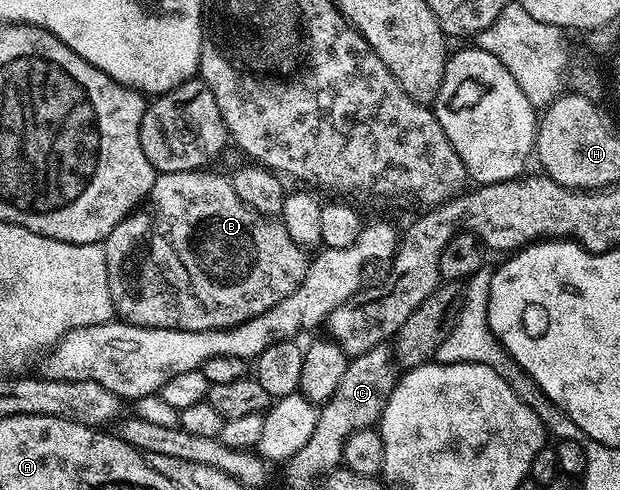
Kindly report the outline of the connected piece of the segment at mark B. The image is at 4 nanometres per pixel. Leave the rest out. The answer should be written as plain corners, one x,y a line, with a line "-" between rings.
192,169
182,173
158,173
157,178
153,180
153,186
143,207
122,219
105,238
103,244
107,259
107,279
113,300
113,311
125,324
138,325
148,329
178,329
179,331
231,329
234,325
241,325
252,317
263,315
265,311
275,307
283,299
287,299
287,295
291,295
291,291
295,291
295,287
299,287
299,283
303,283
303,275
307,271
310,258
307,256
306,250
297,245
295,239
291,239
291,235
282,221
277,217
268,217
247,207
247,203
243,203
235,195
228,176
222,175
220,177
217,173
209,172
213,171

